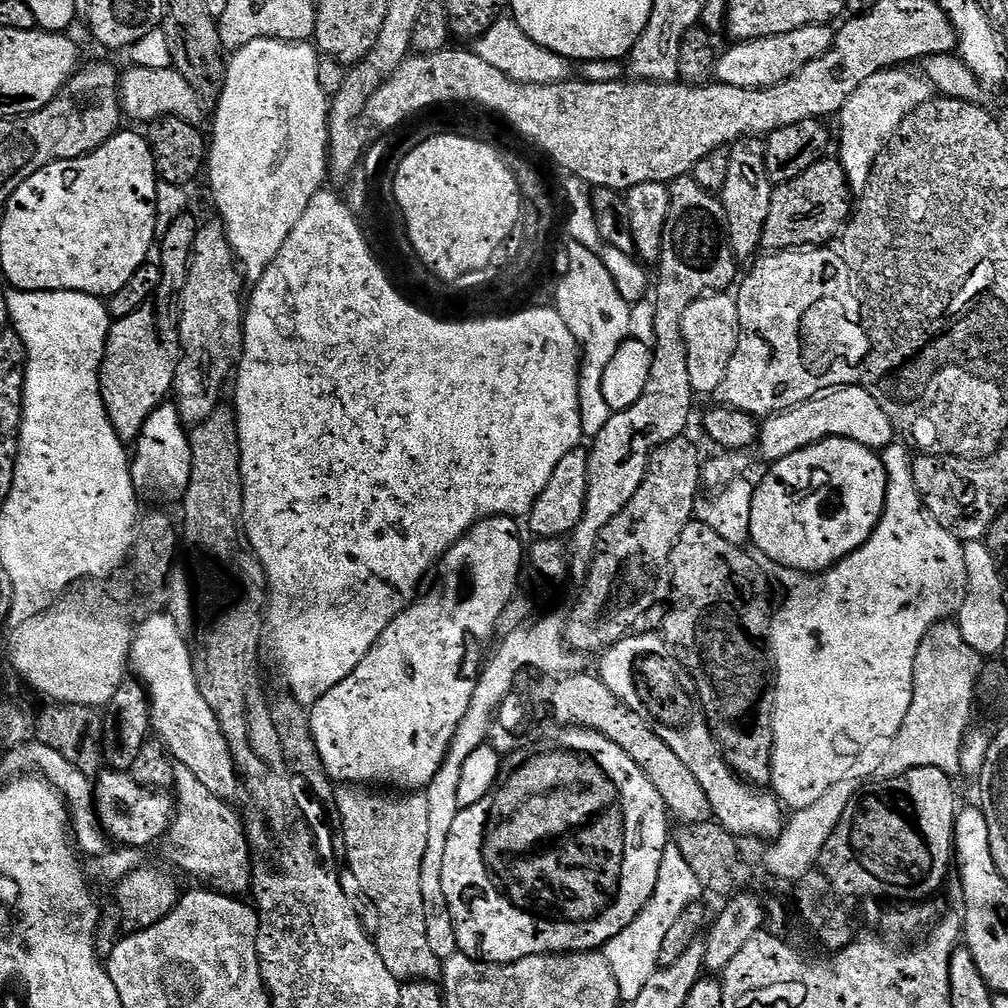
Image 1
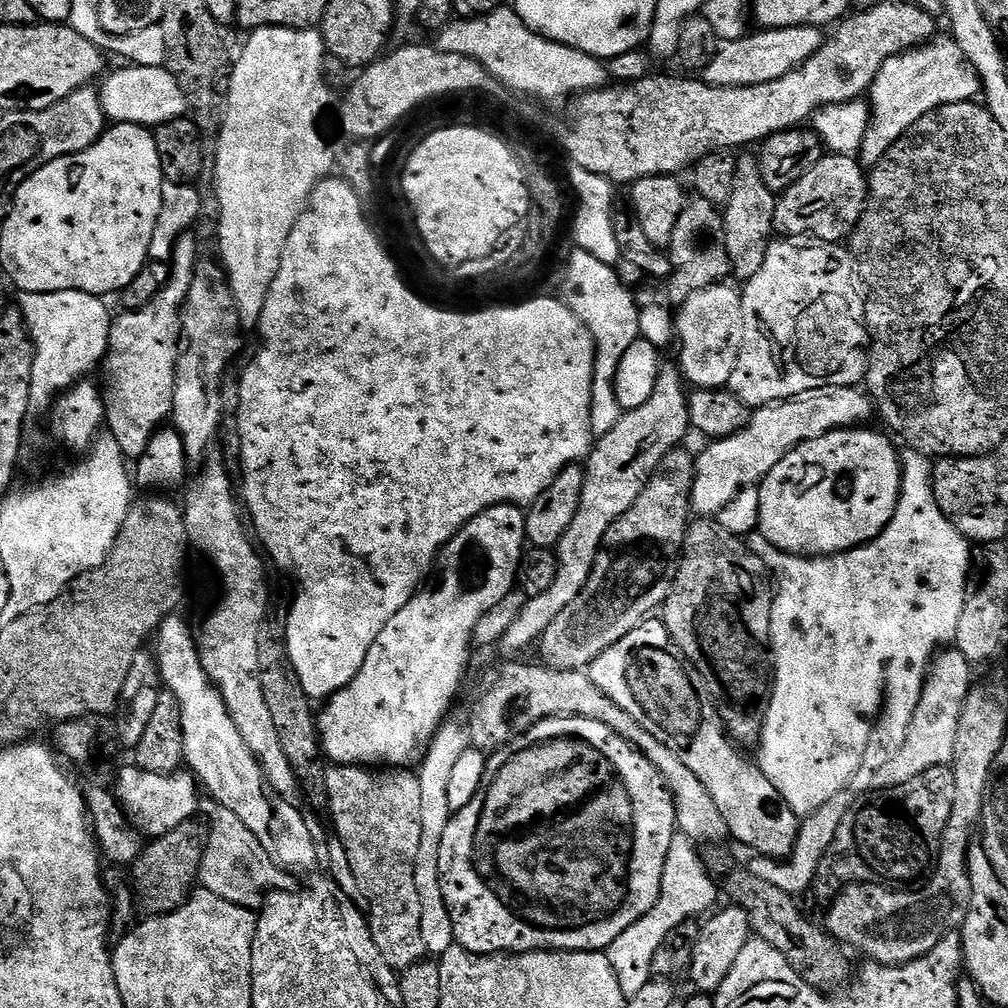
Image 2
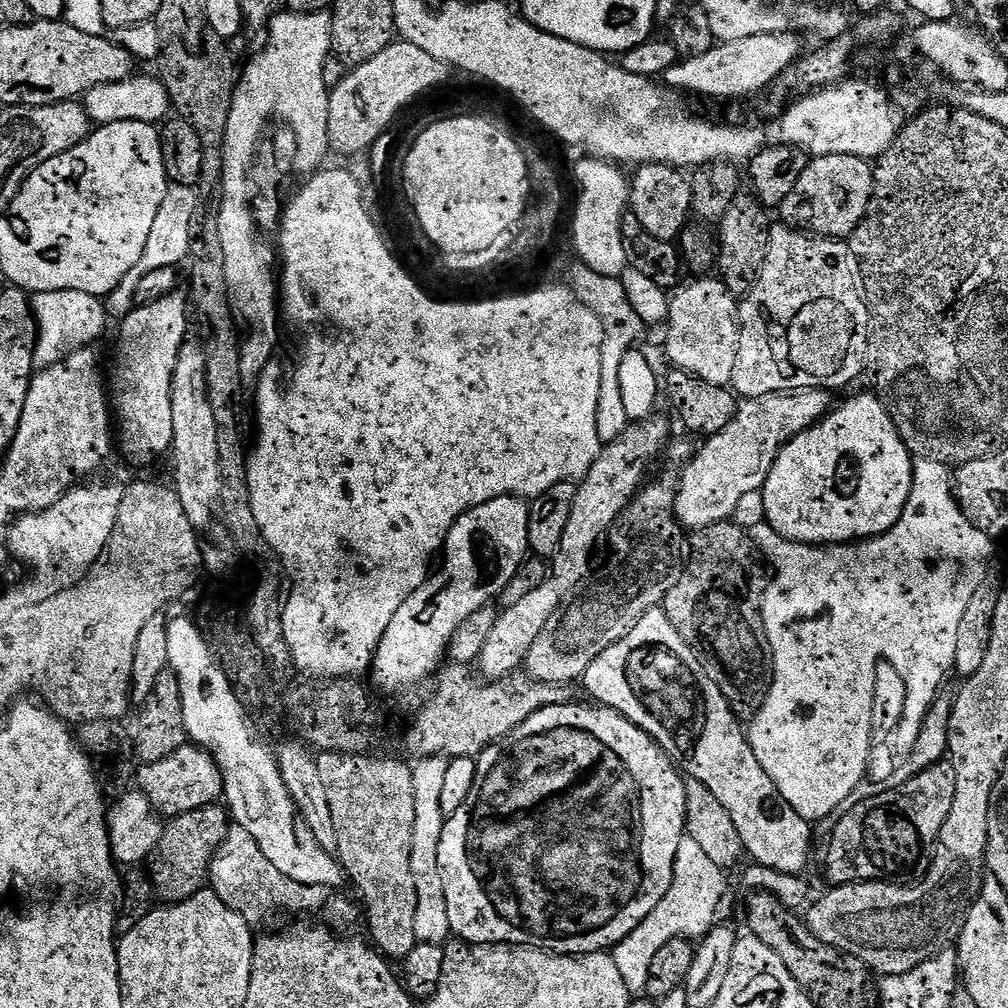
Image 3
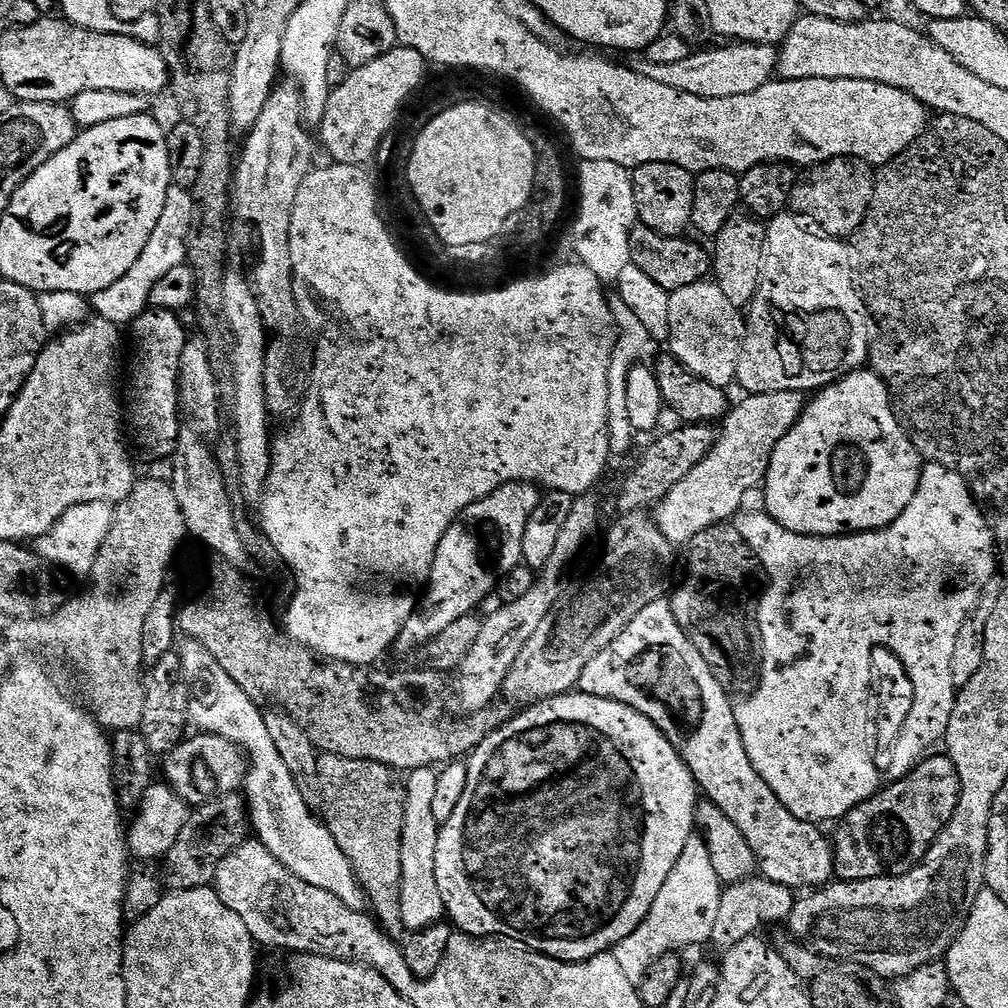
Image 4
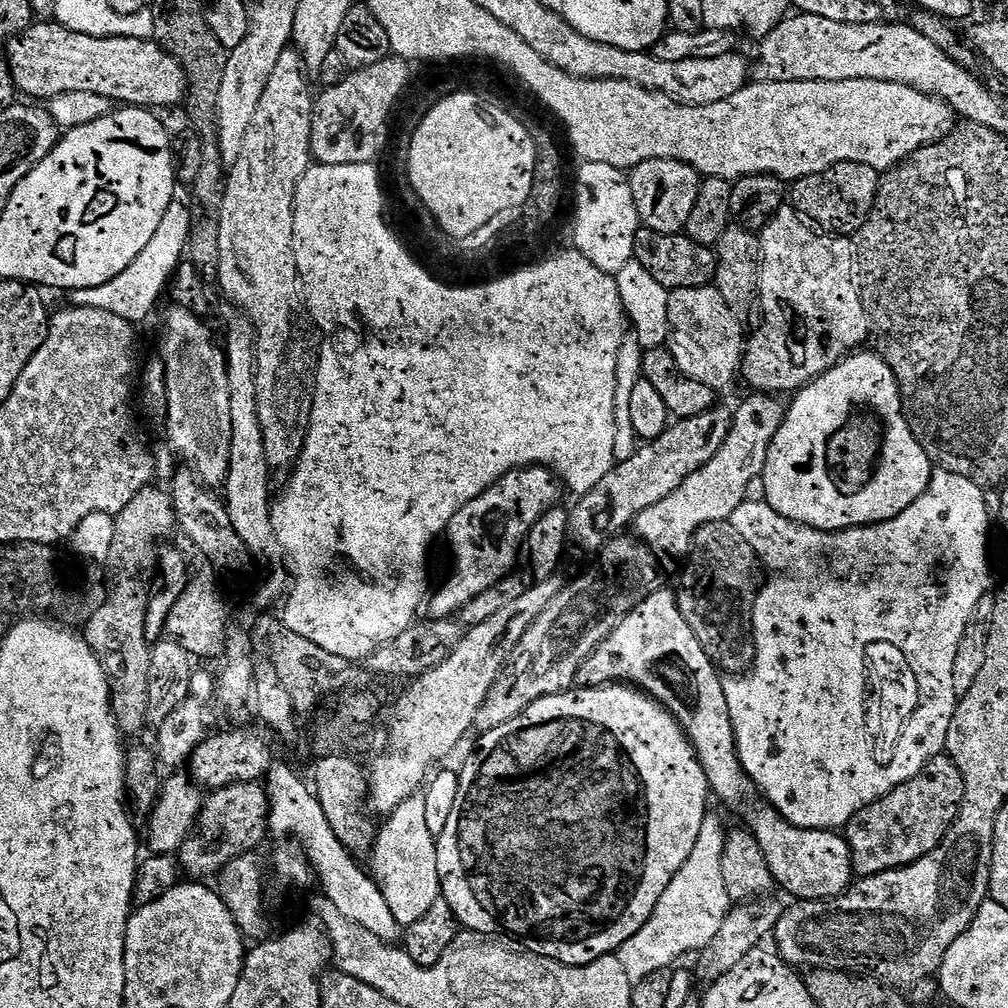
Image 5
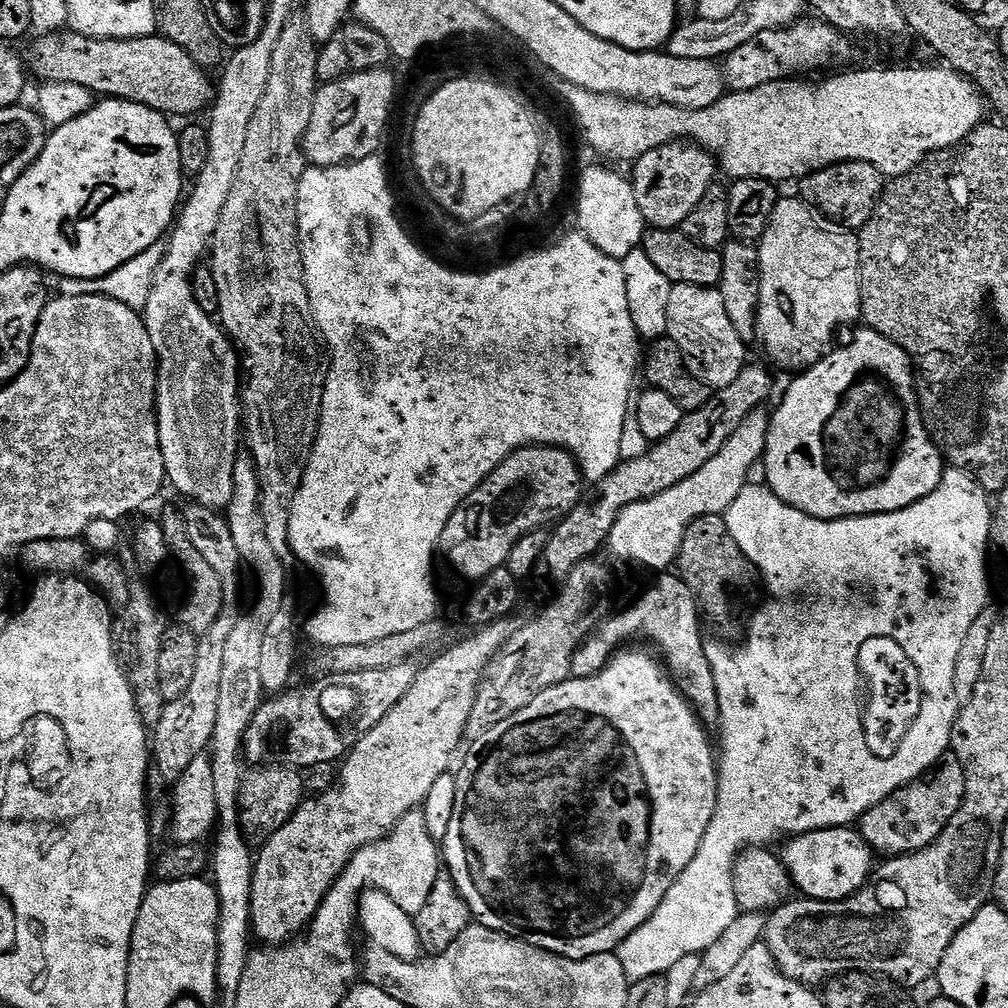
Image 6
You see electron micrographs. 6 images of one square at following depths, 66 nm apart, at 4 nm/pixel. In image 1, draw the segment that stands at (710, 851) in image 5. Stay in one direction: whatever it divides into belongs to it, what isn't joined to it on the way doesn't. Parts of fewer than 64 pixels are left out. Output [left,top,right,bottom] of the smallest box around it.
[602,846,702,1002]

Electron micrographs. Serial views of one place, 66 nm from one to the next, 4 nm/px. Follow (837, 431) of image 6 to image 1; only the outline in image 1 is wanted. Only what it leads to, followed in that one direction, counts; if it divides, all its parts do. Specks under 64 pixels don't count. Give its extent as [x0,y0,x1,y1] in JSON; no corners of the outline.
[749,438,888,574]

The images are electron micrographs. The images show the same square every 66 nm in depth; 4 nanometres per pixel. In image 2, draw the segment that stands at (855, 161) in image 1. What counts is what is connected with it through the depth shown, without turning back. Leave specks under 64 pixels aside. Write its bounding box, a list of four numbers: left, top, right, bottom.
[858,34,982,170]

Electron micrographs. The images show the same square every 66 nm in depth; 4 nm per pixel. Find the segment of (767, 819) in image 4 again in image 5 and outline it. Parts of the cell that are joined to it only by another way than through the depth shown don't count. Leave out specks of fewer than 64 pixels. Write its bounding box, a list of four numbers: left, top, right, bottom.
[576,586,854,901]

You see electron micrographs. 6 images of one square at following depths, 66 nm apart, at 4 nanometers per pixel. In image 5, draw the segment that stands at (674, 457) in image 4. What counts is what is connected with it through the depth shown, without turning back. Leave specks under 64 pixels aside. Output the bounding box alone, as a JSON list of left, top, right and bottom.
[567,404,733,554]

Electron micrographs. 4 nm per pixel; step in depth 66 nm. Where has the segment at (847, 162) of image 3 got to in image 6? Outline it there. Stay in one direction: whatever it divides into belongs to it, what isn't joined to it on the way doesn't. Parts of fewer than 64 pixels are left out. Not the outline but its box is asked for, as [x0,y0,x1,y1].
[799,160,886,233]

